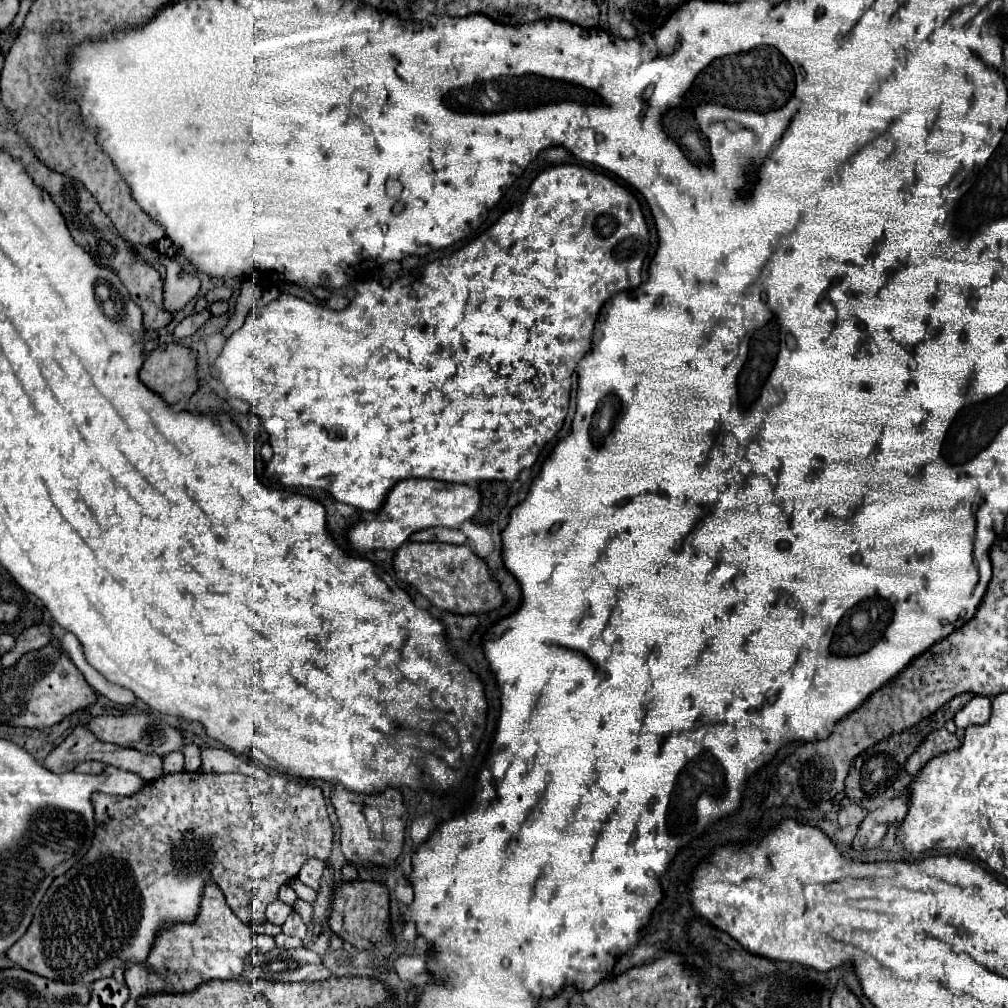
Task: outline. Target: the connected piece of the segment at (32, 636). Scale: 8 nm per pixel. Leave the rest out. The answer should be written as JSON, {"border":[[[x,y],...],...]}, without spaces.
{"border":[[[34,624],[28,630],[24,630],[18,638],[16,638],[16,646],[14,646],[8,654],[2,656],[2,668],[10,668],[14,666],[14,662],[19,660],[24,652],[37,650],[40,646],[48,644],[52,636],[52,628],[48,624]]]}

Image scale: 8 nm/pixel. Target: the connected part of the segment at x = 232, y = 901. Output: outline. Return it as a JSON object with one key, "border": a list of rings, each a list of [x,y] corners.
{"border":[[[204,772],[166,774],[158,780],[148,782],[140,792],[132,794],[130,798],[96,792],[96,794],[92,794],[92,804],[94,804],[94,816],[96,816],[96,830],[94,830],[94,840],[92,840],[90,852],[86,852],[86,856],[82,860],[78,860],[78,864],[74,864],[74,868],[70,868],[70,872],[64,872],[62,876],[54,878],[54,882],[50,884],[48,892],[44,894],[42,902],[38,904],[38,908],[34,912],[34,918],[32,918],[30,928],[26,930],[26,936],[22,936],[22,940],[18,940],[18,944],[14,944],[6,950],[6,956],[14,964],[22,966],[24,970],[36,972],[36,974],[50,978],[50,980],[62,980],[66,984],[86,984],[88,986],[98,978],[112,976],[114,968],[124,968],[126,960],[142,964],[152,948],[154,934],[160,930],[160,926],[168,926],[170,922],[174,922],[174,924],[176,922],[192,922],[194,916],[198,914],[198,906],[200,906],[200,898],[202,898],[202,890],[204,890],[204,870],[206,870],[206,874],[210,874],[210,878],[224,892],[228,906],[244,922],[246,922],[246,906],[250,906],[250,920],[252,922],[266,922],[266,916],[264,916],[266,904],[270,904],[270,900],[278,898],[278,888],[282,884],[290,882],[298,874],[304,860],[308,860],[312,856],[326,860],[330,856],[332,836],[334,836],[320,786],[312,786],[306,780],[294,780],[294,776],[282,776],[280,772],[274,772],[274,776],[270,776],[264,784],[258,782],[254,776],[246,776],[240,772],[236,772],[236,774],[204,774]]]}

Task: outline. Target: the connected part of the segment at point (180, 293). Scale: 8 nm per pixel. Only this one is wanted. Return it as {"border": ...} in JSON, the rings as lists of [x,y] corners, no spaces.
{"border":[[[166,260],[166,280],[164,280],[164,302],[168,302],[170,312],[182,310],[200,290],[200,278],[196,274],[184,272],[182,264],[176,260]]]}

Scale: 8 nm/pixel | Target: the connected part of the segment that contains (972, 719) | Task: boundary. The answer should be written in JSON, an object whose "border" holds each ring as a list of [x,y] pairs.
{"border":[[[974,696],[954,718],[958,728],[968,728],[972,724],[984,724],[990,718],[992,702],[988,696]]]}

